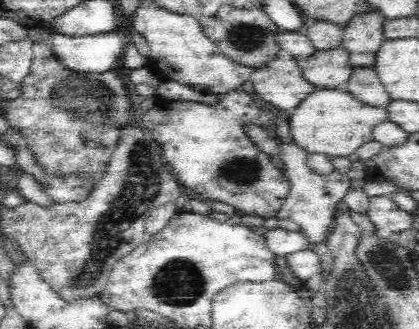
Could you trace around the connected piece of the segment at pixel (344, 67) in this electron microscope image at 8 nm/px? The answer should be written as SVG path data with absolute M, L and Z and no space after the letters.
M341 47L329 51L317 51L303 62L298 62L303 77L316 88L343 88L352 68L349 53Z

